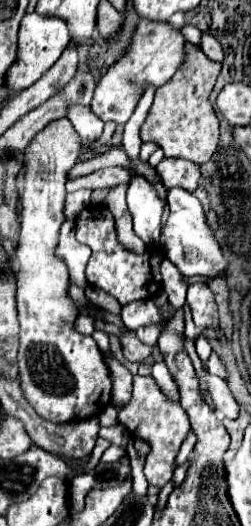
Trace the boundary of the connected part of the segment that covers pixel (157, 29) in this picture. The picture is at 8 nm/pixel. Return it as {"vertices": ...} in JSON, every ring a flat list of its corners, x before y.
{"vertices":[[139,19,131,43,121,59,117,59,107,73,99,79,95,87,95,95,91,99,93,113,105,123,113,121,117,125,125,125,131,113,135,111,139,99,143,97,147,87,165,85,177,71,183,61,183,43,185,37,167,23,149,23,147,19]]}

